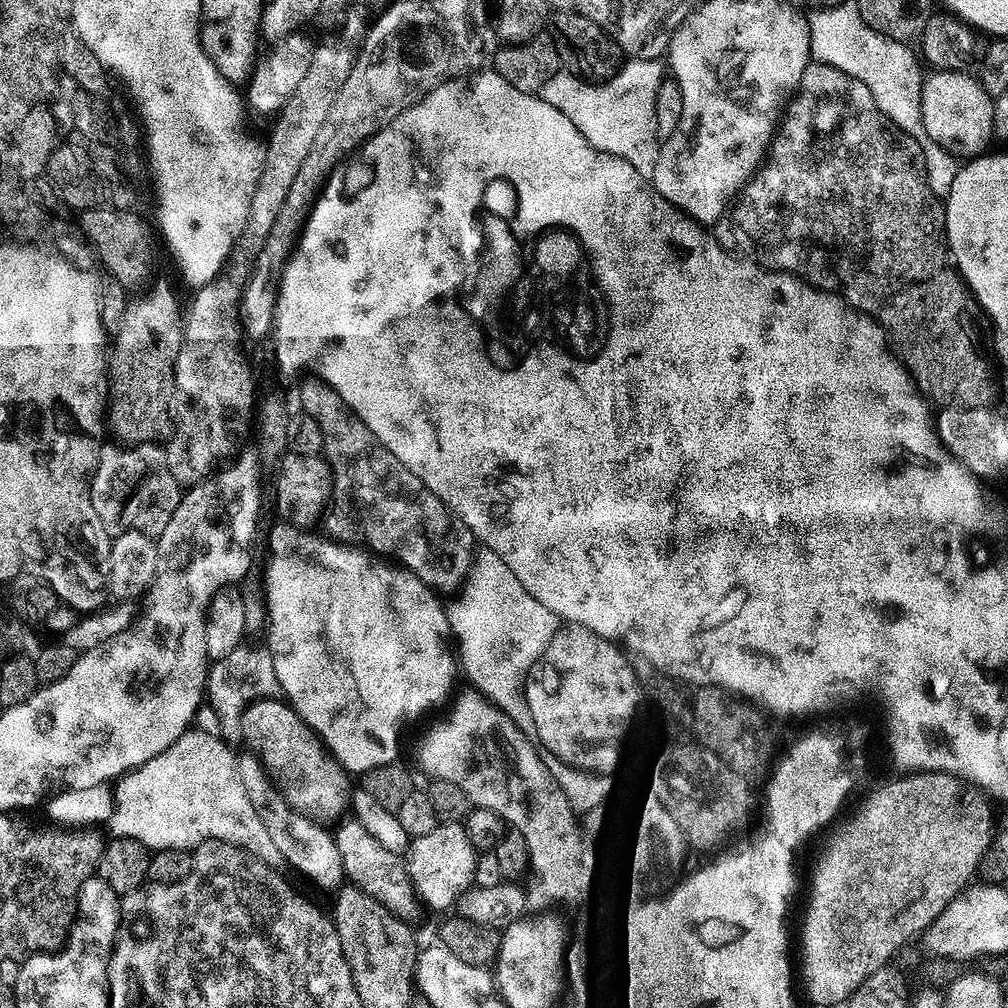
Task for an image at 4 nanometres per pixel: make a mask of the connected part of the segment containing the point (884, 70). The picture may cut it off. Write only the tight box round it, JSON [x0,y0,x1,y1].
[808,2,926,141]

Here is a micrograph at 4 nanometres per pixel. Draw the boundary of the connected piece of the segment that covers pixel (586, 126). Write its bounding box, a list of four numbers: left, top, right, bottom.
[542,59,666,178]

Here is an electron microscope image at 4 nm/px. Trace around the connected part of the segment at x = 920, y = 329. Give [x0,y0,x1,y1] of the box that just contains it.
[878,270,998,409]

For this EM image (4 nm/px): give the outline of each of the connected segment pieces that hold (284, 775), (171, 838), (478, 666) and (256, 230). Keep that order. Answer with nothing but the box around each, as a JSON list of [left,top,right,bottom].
[[241,699,350,822],[107,730,264,852],[447,550,562,721],[243,44,358,250]]

